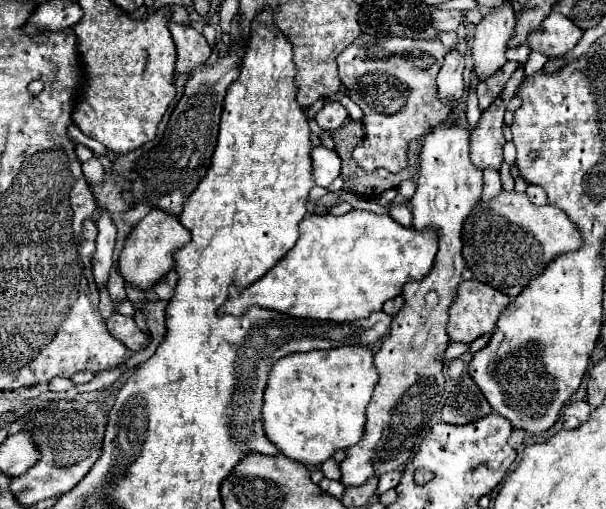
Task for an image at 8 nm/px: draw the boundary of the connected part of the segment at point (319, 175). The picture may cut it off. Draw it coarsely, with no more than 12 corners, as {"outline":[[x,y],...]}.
{"outline":[[312,149],[314,181],[328,187],[340,175],[338,155]]}

